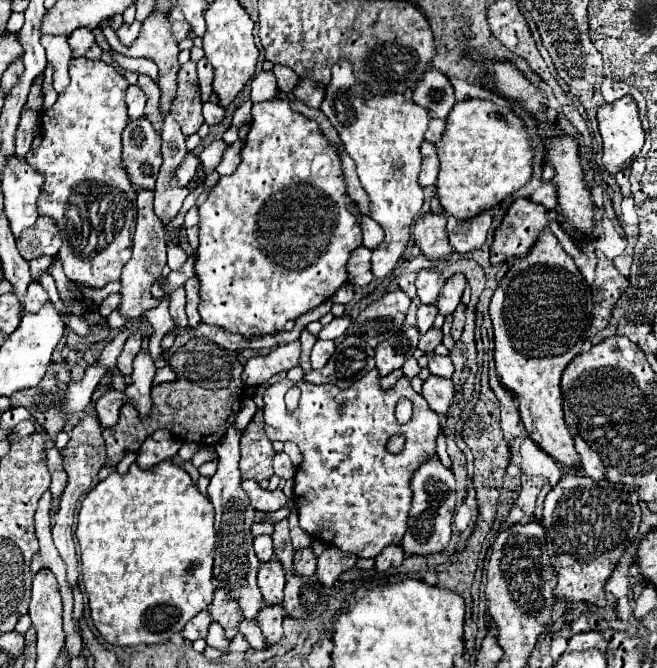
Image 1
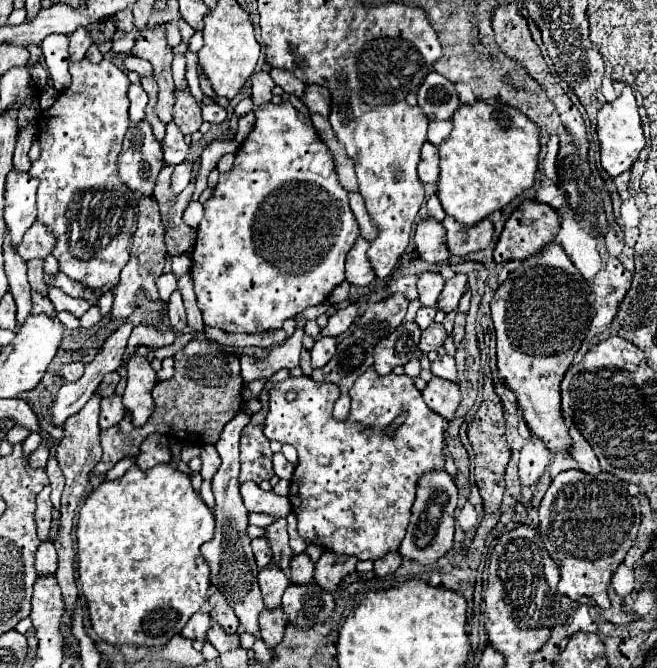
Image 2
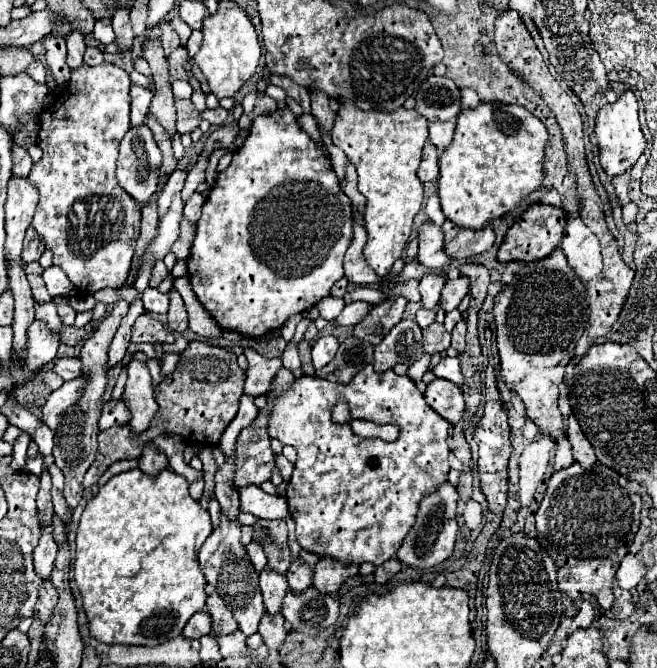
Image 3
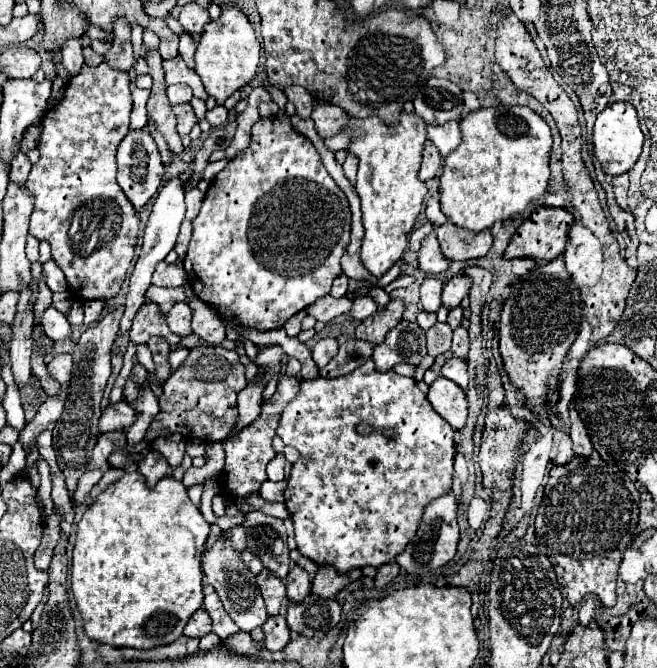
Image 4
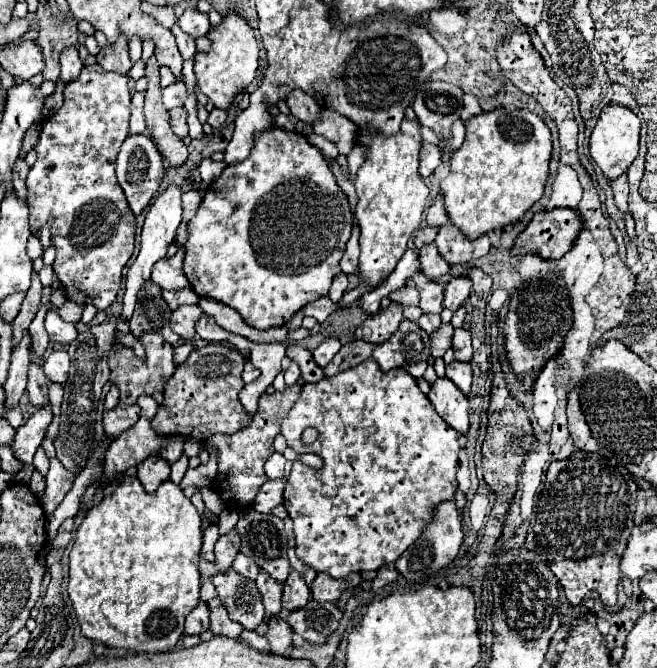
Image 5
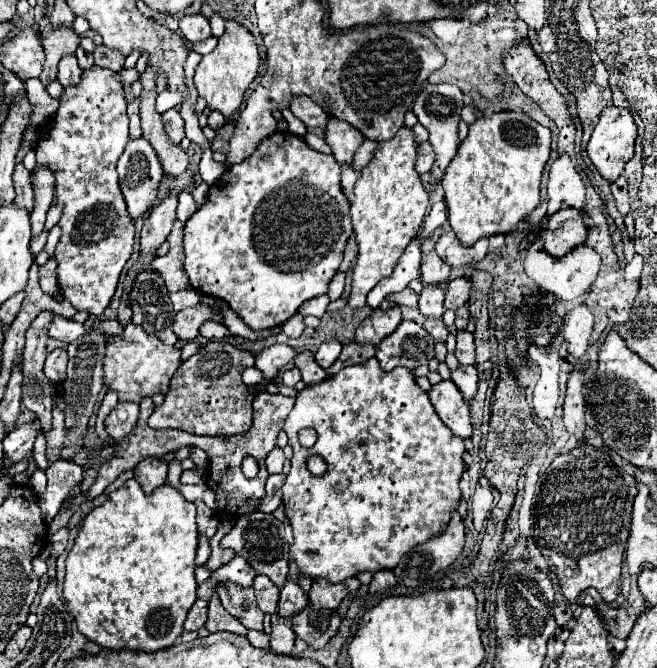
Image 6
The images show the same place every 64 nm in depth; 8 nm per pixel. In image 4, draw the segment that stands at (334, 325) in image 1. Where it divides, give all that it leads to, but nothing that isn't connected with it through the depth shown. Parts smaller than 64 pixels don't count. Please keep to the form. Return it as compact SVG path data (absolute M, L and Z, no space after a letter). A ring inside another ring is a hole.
M358 296L354 302L352 302L352 308L348 312L348 316L352 320L364 320L368 316L372 316L372 312L376 312L376 302L370 300L368 296Z

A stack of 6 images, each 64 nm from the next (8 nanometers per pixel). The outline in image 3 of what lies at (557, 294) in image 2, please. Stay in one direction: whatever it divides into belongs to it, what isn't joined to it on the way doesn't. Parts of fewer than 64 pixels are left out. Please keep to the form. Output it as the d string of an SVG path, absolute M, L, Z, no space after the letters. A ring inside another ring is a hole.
M560 248L550 256L526 262L512 282L496 296L492 308L496 320L496 342L500 354L500 374L510 390L514 390L524 406L526 416L554 442L566 436L566 424L558 410L558 386L564 370L574 356L574 346L588 326L586 288L568 266Z

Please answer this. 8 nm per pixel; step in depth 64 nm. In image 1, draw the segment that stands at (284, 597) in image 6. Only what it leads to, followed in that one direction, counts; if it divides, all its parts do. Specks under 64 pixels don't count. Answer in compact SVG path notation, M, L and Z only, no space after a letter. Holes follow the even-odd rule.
M312 548L296 550L294 568L296 568L294 574L298 574L298 576L312 576L316 572L316 556L314 556Z

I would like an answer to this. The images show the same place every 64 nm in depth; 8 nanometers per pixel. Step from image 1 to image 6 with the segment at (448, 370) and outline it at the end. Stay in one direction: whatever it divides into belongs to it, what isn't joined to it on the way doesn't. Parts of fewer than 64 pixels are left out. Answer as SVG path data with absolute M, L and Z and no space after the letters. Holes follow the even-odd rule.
M458 366L450 370L450 380L458 386L466 400L472 400L478 388L478 372L474 366Z

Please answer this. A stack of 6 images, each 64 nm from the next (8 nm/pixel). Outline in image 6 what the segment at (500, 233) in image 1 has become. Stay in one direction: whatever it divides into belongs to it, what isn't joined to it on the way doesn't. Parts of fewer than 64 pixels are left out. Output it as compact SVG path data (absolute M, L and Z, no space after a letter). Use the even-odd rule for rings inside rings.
M566 208L556 212L554 216L548 216L546 226L538 226L532 230L518 246L518 250L524 250L534 240L544 238L544 252L548 252L554 258L560 258L580 246L586 240L588 228L584 228L582 212L574 208Z

